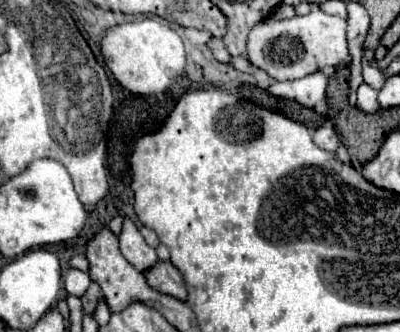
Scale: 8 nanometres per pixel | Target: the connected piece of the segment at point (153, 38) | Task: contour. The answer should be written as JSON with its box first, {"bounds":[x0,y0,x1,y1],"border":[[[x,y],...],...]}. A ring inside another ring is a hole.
{"bounds":[101,19,185,95],"border":[[[155,19],[123,23],[107,29],[101,41],[101,53],[117,83],[139,95],[165,93],[173,79],[185,69],[185,49],[181,37]]]}

